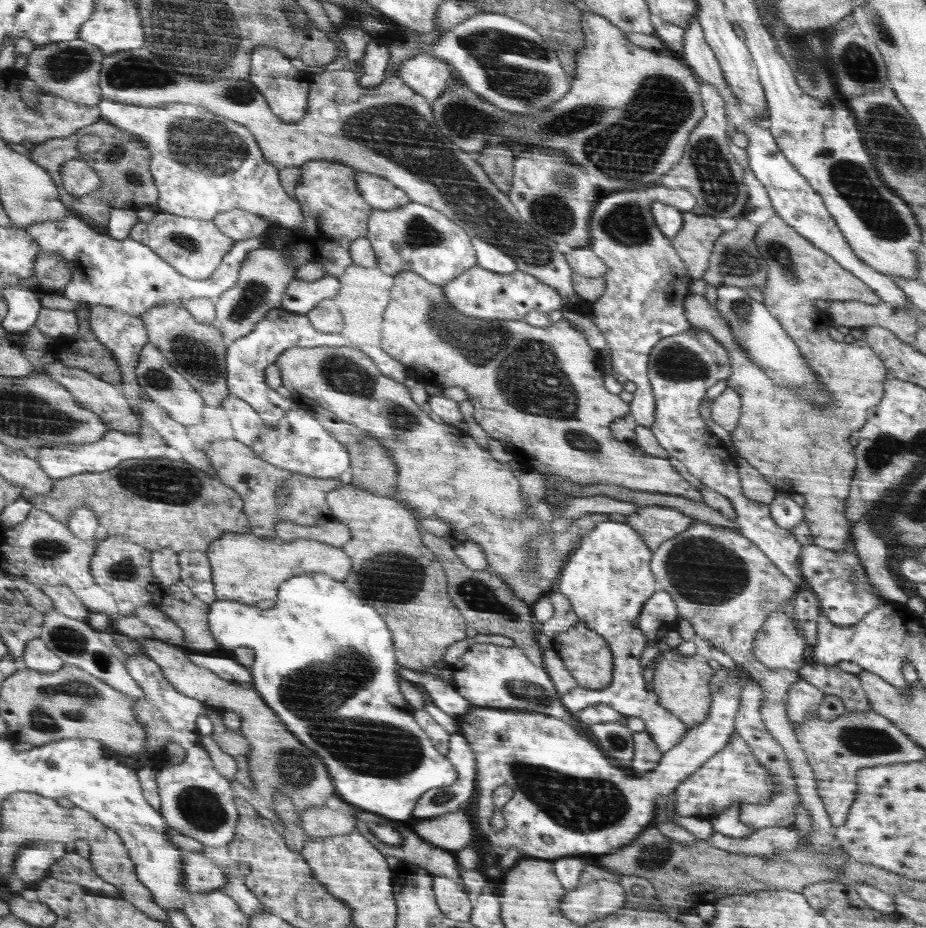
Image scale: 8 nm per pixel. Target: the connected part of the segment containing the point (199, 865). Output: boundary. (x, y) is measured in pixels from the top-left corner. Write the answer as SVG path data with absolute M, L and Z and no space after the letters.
M185 851L184 884L190 894L204 894L228 885L224 867L202 852Z

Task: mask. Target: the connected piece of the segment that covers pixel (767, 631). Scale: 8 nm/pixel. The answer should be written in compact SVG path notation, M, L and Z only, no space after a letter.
M776 611L758 630L753 653L768 670L801 672L807 669L807 650L813 648L806 635L795 626L794 619Z

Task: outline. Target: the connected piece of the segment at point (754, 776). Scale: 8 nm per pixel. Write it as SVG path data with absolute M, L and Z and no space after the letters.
M734 731L727 745L713 754L694 774L683 780L672 792L680 816L691 816L711 821L733 802L740 804L765 804L773 796L777 784L773 774L751 753L750 747Z

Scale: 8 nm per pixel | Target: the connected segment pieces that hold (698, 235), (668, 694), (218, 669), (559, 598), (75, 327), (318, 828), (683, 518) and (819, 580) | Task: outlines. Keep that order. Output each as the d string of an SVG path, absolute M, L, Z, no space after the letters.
M683 211L682 228L671 239L692 278L701 279L706 274L715 241L723 234L714 219Z
M664 647L662 653L650 662L654 665L653 692L660 698L659 703L676 715L688 729L703 724L712 710L710 682L716 671L709 666L707 659L706 654L684 656L678 655L676 648Z
M187 648L186 651L189 653L189 659L192 663L212 670L214 673L218 674L218 676L224 678L224 680L233 683L252 683L253 678L249 669L245 665L239 664L233 658L222 655L212 655L209 652L200 653Z
M553 588L547 592L546 596L554 607L554 614L546 625L538 626L540 631L545 632L545 635L552 639L556 634L568 630L579 618L572 610L570 601L557 588Z
M43 308L37 325L49 337L62 337L79 332L80 318L75 311Z
M311 806L301 814L301 827L309 838L328 838L350 834L356 821L351 807L338 811L325 806Z
M662 506L639 507L626 517L626 524L636 530L652 550L689 530L692 522L691 516L683 511Z
M854 535L845 542L845 550L830 553L826 547L815 543L804 545L799 558L803 561L804 580L819 598L822 614L838 626L849 627L860 621L878 605L887 604L882 591L868 577L855 546Z

